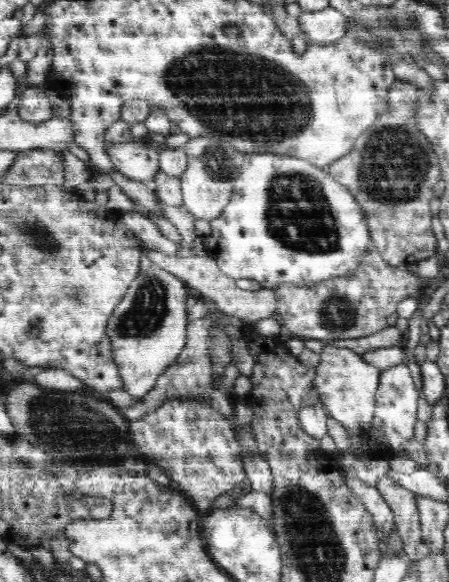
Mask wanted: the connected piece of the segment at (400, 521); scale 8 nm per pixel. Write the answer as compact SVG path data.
M387 474L381 475L375 486L394 513L396 530L403 541L405 554L411 561L425 558L430 550L422 541L417 495L395 483Z

